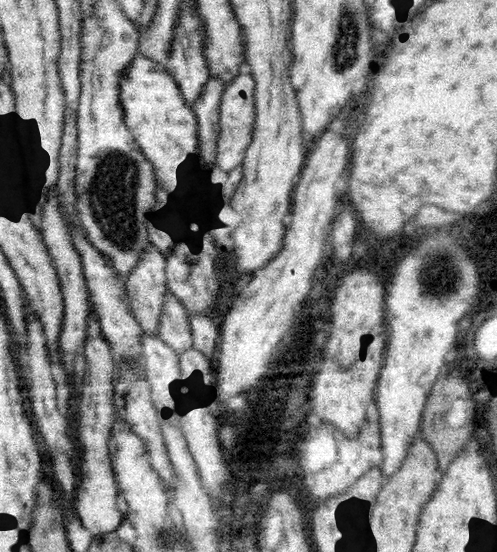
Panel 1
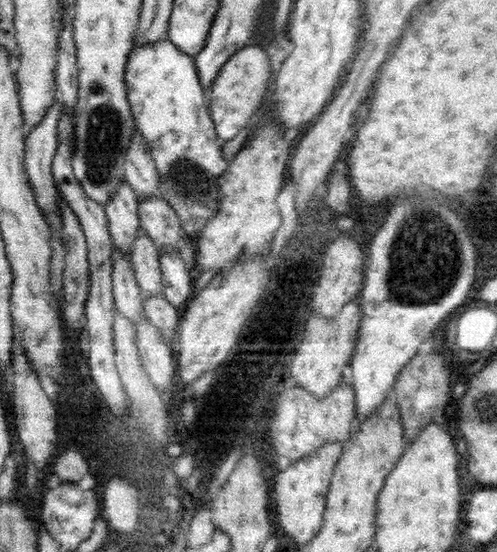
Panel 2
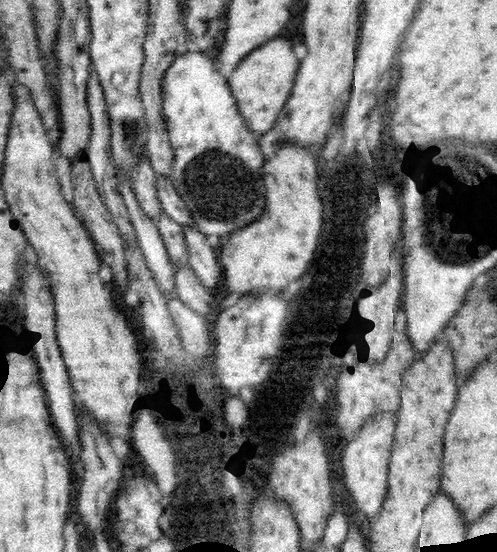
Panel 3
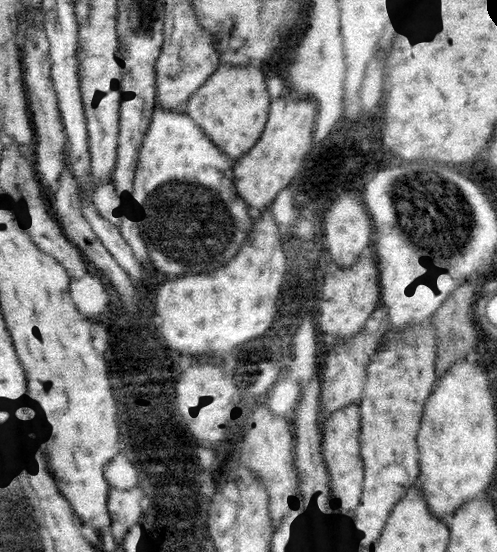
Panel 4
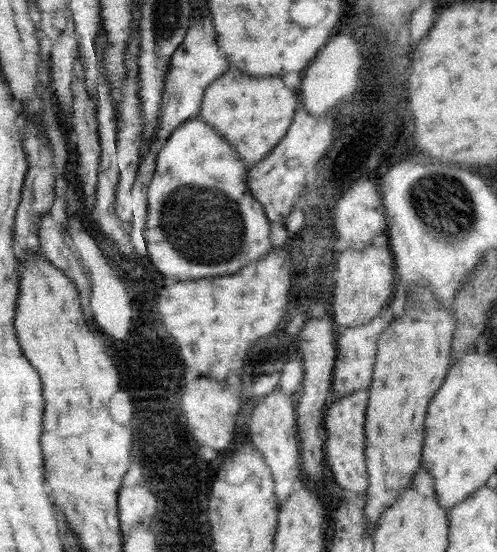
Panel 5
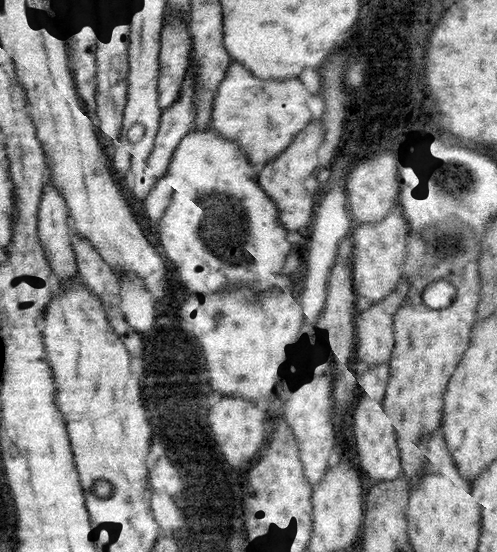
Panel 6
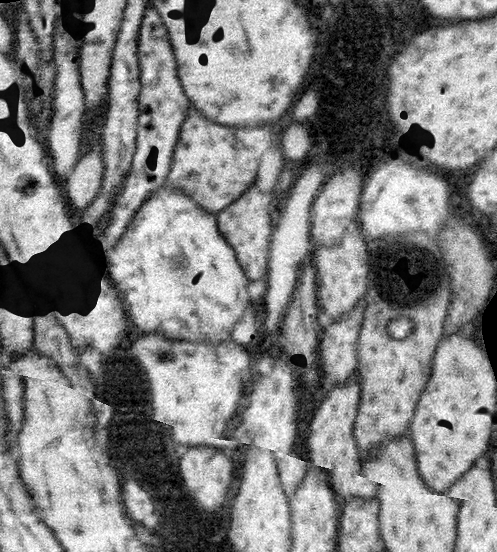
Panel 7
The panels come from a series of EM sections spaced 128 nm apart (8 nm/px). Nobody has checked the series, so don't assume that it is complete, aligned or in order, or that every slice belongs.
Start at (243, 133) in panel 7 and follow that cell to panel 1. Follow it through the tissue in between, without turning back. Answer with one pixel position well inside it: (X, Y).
(238, 108)

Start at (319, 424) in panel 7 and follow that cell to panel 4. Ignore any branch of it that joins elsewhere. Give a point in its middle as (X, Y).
(342, 441)

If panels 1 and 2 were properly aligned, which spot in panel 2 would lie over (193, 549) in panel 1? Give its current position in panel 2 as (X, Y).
(146, 515)

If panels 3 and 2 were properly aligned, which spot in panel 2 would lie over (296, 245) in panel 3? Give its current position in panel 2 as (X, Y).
(261, 251)

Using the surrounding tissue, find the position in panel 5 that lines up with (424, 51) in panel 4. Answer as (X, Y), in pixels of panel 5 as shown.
(444, 59)

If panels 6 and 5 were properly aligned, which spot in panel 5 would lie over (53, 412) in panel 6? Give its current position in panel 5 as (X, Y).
(32, 426)

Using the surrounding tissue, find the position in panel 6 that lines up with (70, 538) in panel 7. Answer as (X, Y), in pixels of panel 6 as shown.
(98, 500)

